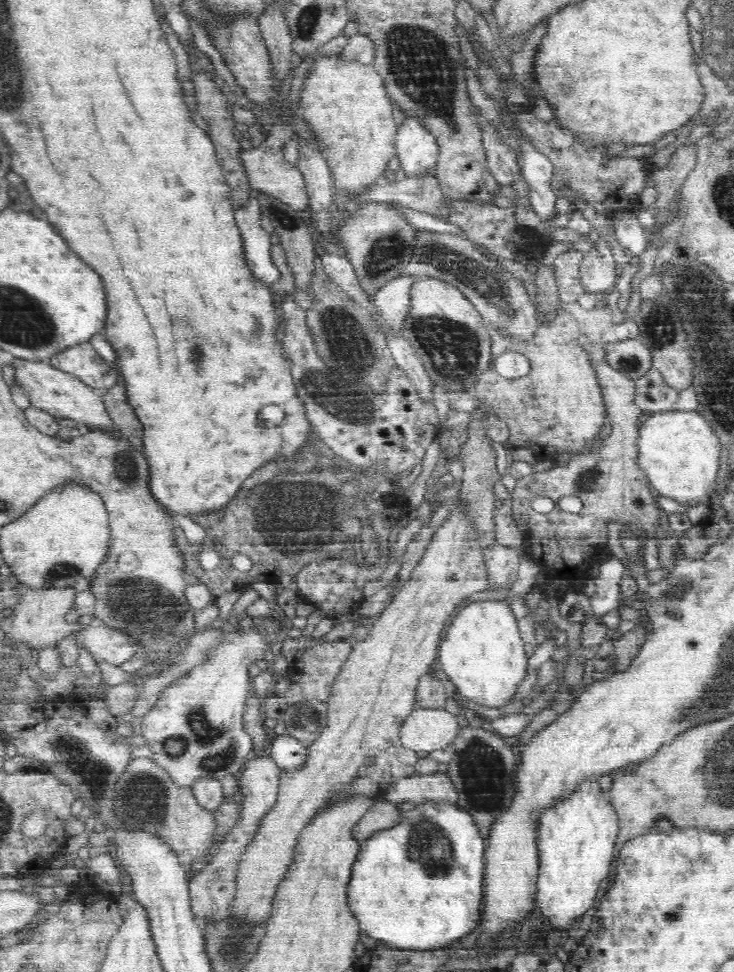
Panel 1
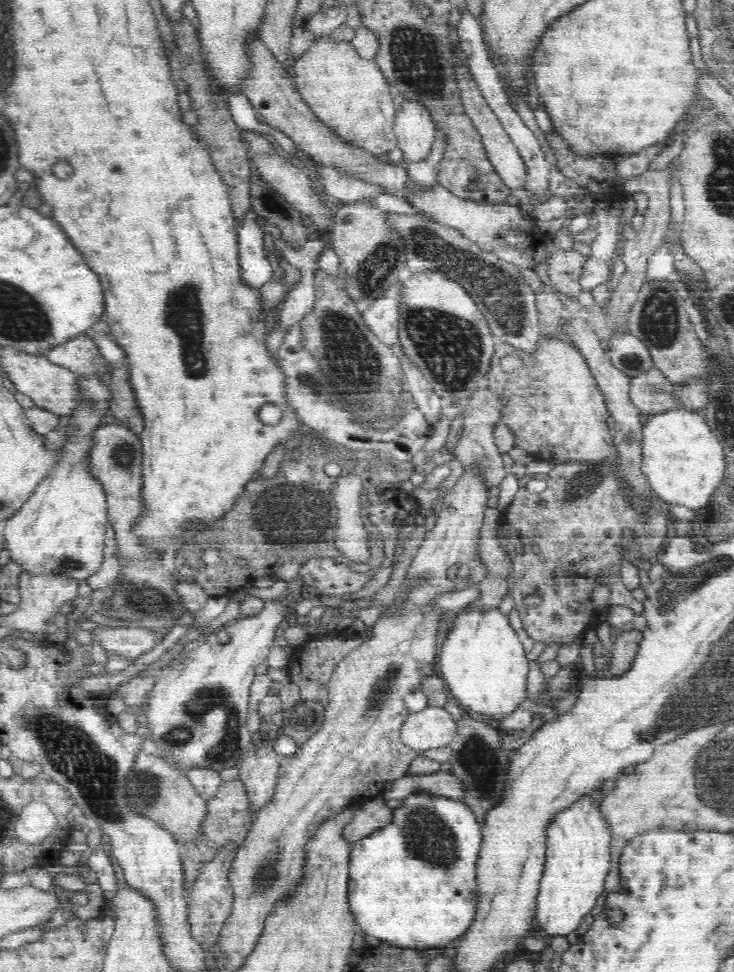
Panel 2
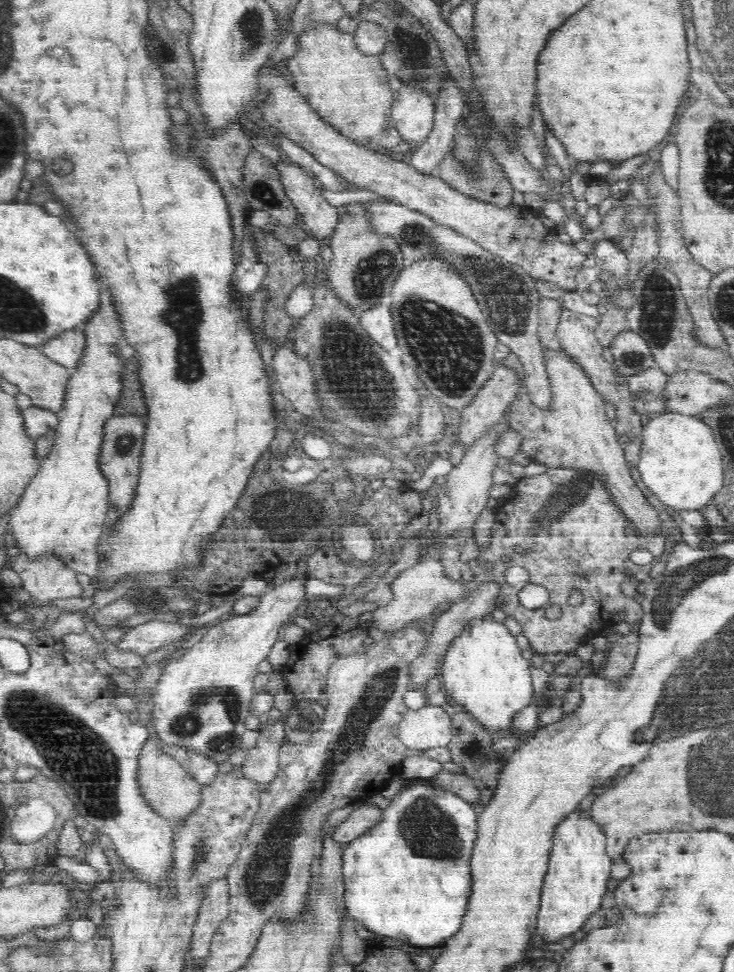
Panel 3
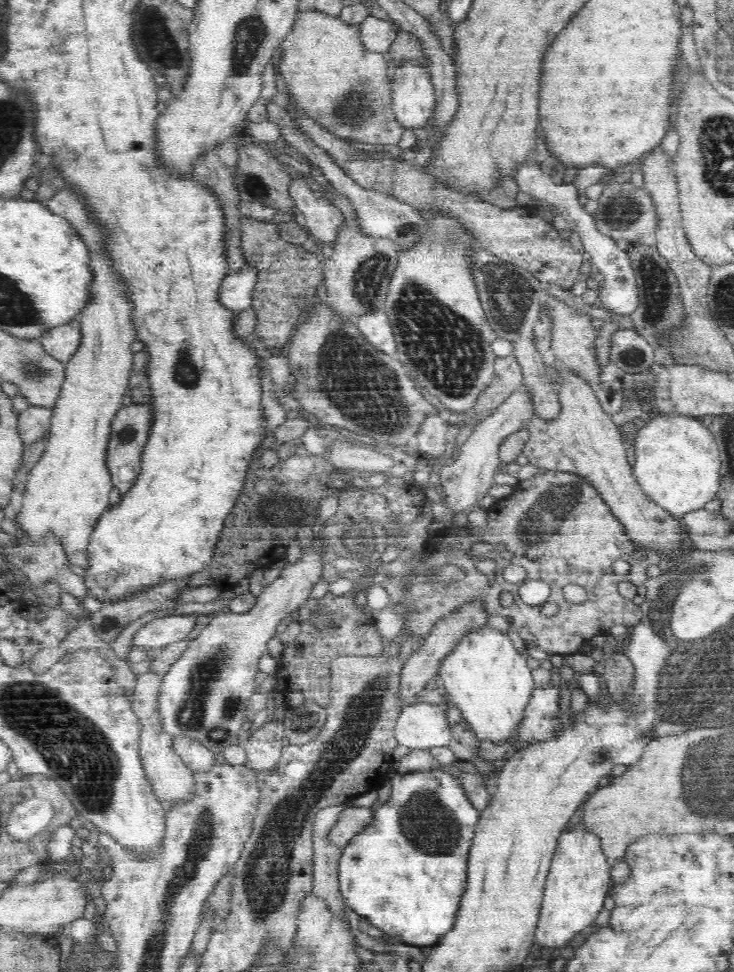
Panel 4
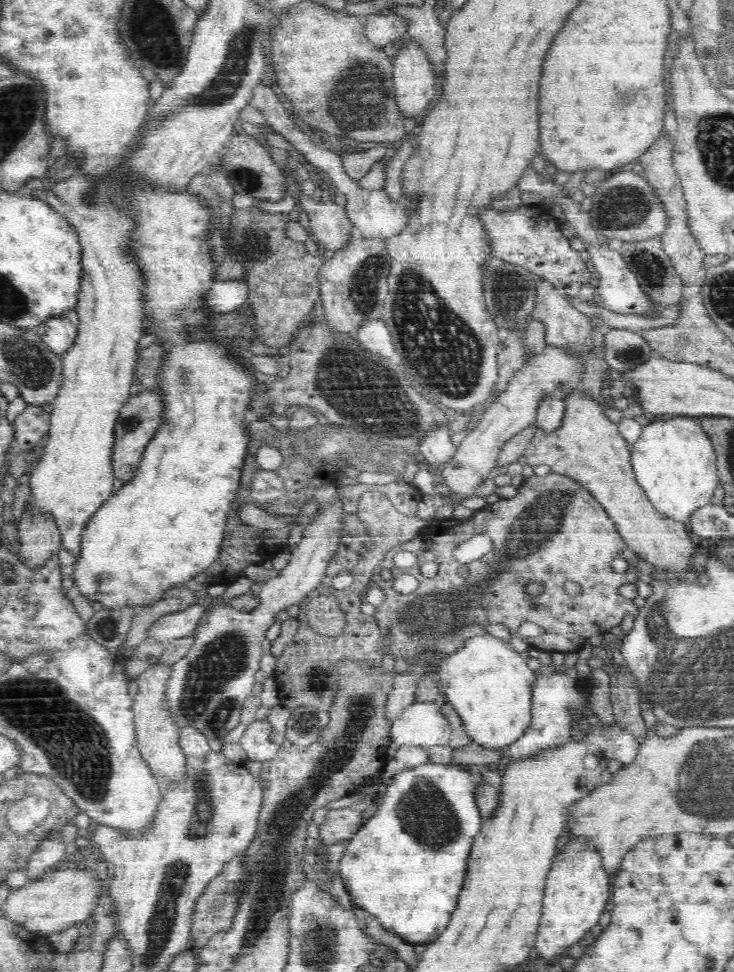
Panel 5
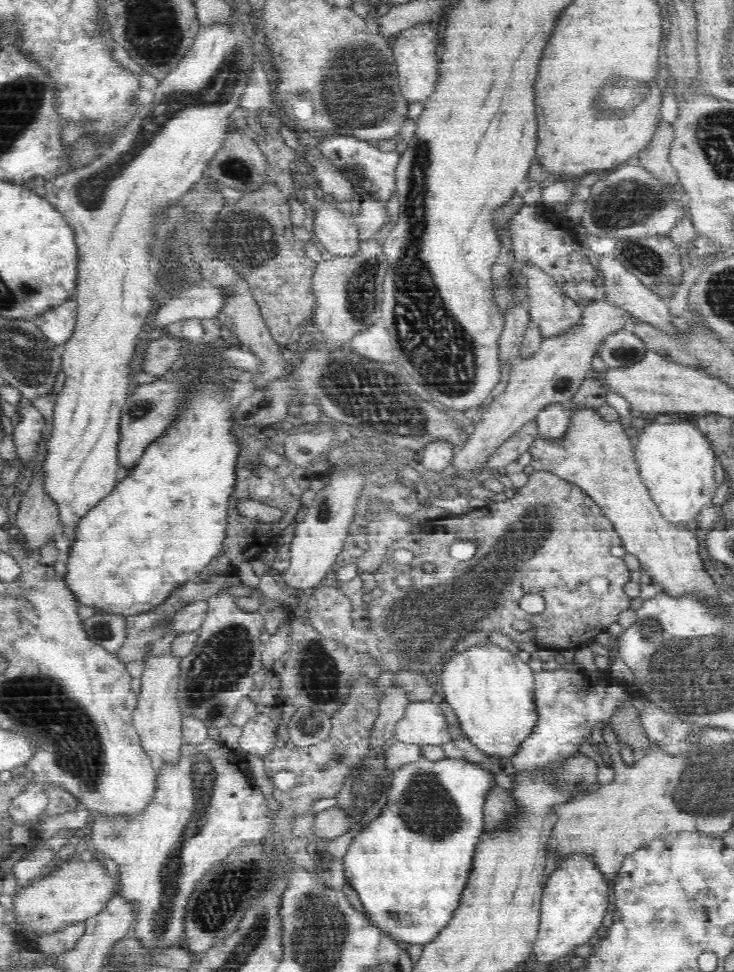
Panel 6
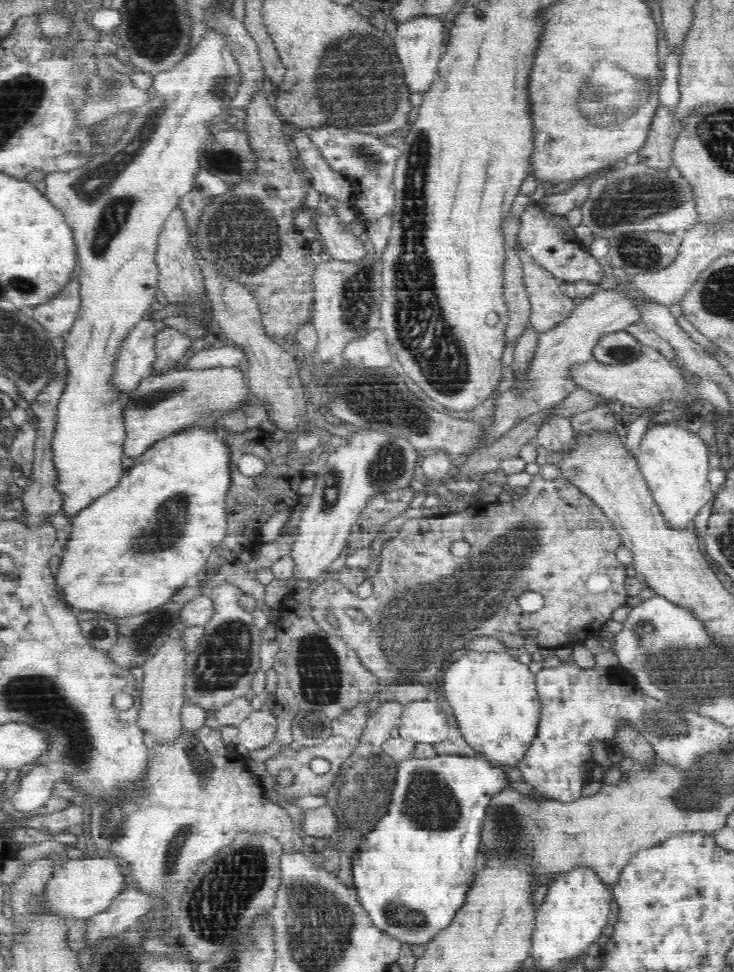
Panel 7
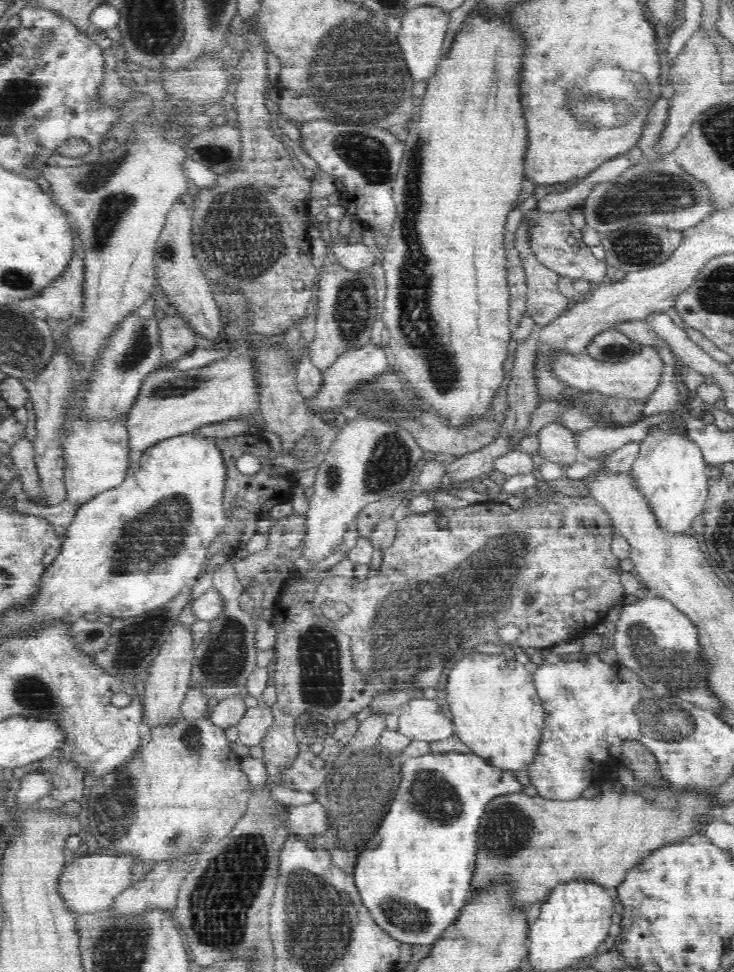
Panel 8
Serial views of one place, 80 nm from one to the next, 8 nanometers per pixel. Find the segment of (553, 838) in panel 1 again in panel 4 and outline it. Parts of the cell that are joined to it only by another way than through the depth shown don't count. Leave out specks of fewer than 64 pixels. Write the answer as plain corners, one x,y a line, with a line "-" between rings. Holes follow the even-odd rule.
575,826
573,831
563,831
559,836
558,846
556,846
555,856
551,859
551,865
545,884
543,894
543,903
541,906
540,920
535,931
535,940
538,940
542,946
554,948
562,946
568,940
572,940
582,928
590,926
603,909
606,896
610,895
610,870
606,862
604,852
601,849
601,841
594,834

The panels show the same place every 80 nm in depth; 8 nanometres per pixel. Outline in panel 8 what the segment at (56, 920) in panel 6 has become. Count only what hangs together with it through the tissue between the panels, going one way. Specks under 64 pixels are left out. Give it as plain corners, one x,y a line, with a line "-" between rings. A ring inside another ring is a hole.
106,851
88,854
84,858
79,856
73,858
58,880
58,891
68,905
68,909
72,909
80,916
85,913
96,913
113,906
113,900
118,894
122,894
133,884
132,872
130,872
134,868
132,860
134,860
134,856
110,854

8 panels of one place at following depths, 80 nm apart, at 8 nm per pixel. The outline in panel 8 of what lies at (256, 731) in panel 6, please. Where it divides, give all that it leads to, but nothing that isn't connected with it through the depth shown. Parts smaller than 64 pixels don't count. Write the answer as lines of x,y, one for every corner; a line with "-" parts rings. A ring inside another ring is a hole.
260,703
256,707
247,708
246,714
236,725
240,742
249,747
260,745
272,722
273,712
268,705

